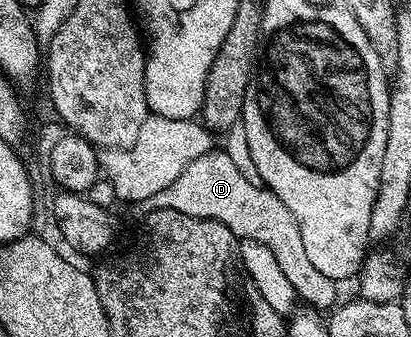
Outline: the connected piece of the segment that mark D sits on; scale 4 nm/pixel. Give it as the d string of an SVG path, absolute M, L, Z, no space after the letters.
M213 148L198 156L194 164L186 164L182 176L178 176L178 180L174 180L170 188L162 188L162 192L135 203L134 210L140 216L159 210L173 210L186 216L224 222L226 228L230 228L230 232L234 232L237 238L249 238L258 244L266 244L266 248L274 252L274 260L278 260L286 280L290 280L301 303L306 302L304 304L317 312L331 311L337 305L338 283L310 264L306 257L306 248L302 248L298 224L294 216L290 216L290 208L286 208L286 204L282 204L282 200L278 200L278 196L274 196L274 192L267 186L250 184L250 180L246 180L246 176L238 172L234 160L230 160L223 149Z

